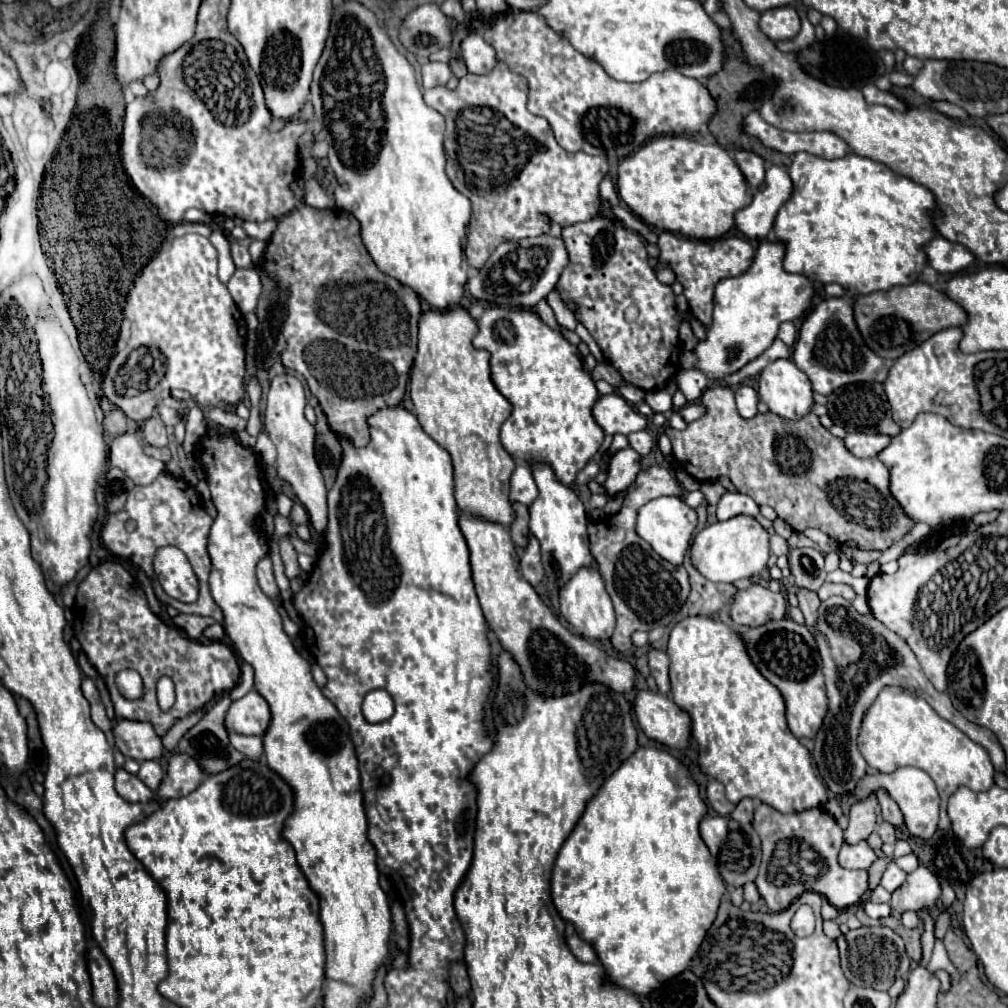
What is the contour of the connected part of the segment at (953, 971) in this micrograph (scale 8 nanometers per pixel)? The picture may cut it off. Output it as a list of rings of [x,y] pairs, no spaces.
[[[935,940],[935,948],[933,948],[933,956],[927,964],[929,970],[945,970],[953,982],[957,982],[961,978],[961,974],[957,972],[957,968],[953,966],[953,962],[945,956],[945,946],[941,940]]]

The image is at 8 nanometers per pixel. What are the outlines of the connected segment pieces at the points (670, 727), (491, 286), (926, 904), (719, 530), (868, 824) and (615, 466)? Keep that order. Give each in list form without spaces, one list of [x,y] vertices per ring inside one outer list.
[[[641,690],[635,696],[635,716],[647,738],[669,748],[687,748],[691,738],[691,720],[669,696]]]
[[[549,234],[537,238],[525,238],[519,242],[503,242],[489,256],[485,266],[467,282],[467,290],[475,300],[499,308],[535,308],[539,300],[555,288],[563,266],[567,264],[567,250],[563,250],[561,238],[551,238]]]
[[[919,866],[917,870],[909,872],[905,882],[891,894],[891,908],[893,914],[899,916],[905,910],[919,910],[919,908],[933,908],[941,896],[941,888],[937,878],[925,868]]]
[[[735,516],[725,522],[715,522],[703,528],[691,544],[693,566],[713,582],[737,582],[741,578],[757,576],[765,570],[769,560],[769,534],[755,520],[747,516]]]
[[[875,796],[859,800],[851,806],[849,826],[843,832],[845,844],[857,844],[857,842],[867,840],[871,836],[871,832],[875,830],[875,810],[877,810],[877,798]]]
[[[631,448],[619,450],[611,458],[609,470],[607,470],[607,480],[603,484],[607,496],[617,496],[619,492],[627,490],[635,482],[635,476],[641,470],[639,460],[641,460],[641,456],[635,454],[635,450],[631,450]]]

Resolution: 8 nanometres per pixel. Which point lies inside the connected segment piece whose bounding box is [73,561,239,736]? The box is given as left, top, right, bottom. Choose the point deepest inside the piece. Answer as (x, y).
(115, 625)

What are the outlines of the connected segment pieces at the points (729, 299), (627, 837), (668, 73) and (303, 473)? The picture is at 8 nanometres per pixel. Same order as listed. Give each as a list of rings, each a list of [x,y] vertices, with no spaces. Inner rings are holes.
[[[761,242],[761,246],[757,248],[757,254],[755,254],[755,260],[745,274],[741,274],[739,278],[725,278],[717,284],[715,310],[713,310],[711,324],[707,328],[707,336],[705,336],[705,340],[699,340],[691,352],[680,355],[680,365],[683,368],[697,368],[709,380],[721,380],[725,376],[731,376],[731,374],[739,372],[743,366],[747,366],[751,360],[755,360],[763,350],[767,350],[767,346],[771,346],[781,322],[795,320],[795,318],[803,316],[803,312],[809,308],[809,302],[813,298],[813,284],[803,274],[785,272],[783,256],[785,256],[783,244]]]
[[[649,746],[647,748],[637,748],[637,752],[627,758],[627,762],[623,762],[623,766],[619,766],[619,770],[615,770],[607,778],[607,782],[599,788],[599,792],[589,800],[579,824],[575,826],[571,836],[561,846],[557,862],[553,866],[551,898],[553,898],[553,904],[559,912],[559,916],[565,922],[571,922],[575,926],[579,938],[593,946],[593,950],[597,952],[599,964],[605,968],[605,978],[611,984],[615,984],[619,988],[625,988],[625,990],[629,990],[637,996],[649,996],[663,982],[667,982],[675,976],[679,976],[681,972],[689,970],[691,960],[699,952],[701,942],[703,942],[707,930],[711,928],[711,924],[717,916],[721,896],[725,894],[725,882],[719,878],[719,872],[715,870],[715,864],[711,862],[709,850],[699,836],[699,822],[705,814],[707,814],[707,806],[699,796],[699,786],[691,780],[689,770],[677,758],[673,758],[665,750],[657,750],[657,748],[649,748]]]
[[[535,12],[503,14],[495,24],[483,34],[485,42],[497,50],[497,60],[505,62],[511,72],[521,74],[529,82],[529,112],[543,116],[557,142],[569,152],[587,152],[603,156],[607,160],[621,160],[635,152],[653,136],[661,134],[691,134],[697,132],[701,124],[707,124],[715,114],[715,102],[709,90],[695,78],[687,78],[675,70],[663,70],[651,74],[643,82],[619,82],[607,76],[607,72],[595,62],[579,54],[561,34],[551,30],[543,18]]]
[[[275,376],[271,380],[271,388],[267,394],[267,408],[265,408],[265,432],[269,434],[271,442],[277,448],[277,476],[291,484],[295,496],[305,506],[311,526],[317,532],[323,532],[327,528],[327,490],[323,484],[323,476],[319,470],[319,464],[315,460],[315,426],[307,422],[303,416],[303,408],[307,404],[303,384],[291,376]]]

